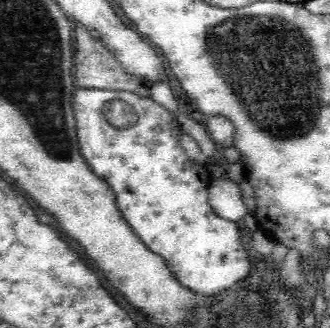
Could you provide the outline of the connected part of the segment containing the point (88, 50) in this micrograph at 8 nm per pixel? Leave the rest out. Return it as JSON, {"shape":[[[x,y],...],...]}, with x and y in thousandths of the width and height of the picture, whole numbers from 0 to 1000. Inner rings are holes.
{"shape":[[[224,70],[227,113],[221,122],[233,131],[233,159],[227,171],[227,198],[221,201],[221,229],[227,232],[230,262],[248,268],[288,268],[303,274],[370,274],[412,290],[430,308],[461,308],[458,271],[430,244],[406,229],[388,226],[297,119],[285,119],[267,101],[267,88],[248,85],[248,76]]]}

